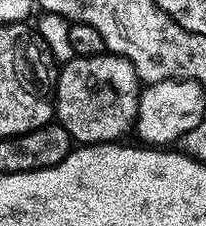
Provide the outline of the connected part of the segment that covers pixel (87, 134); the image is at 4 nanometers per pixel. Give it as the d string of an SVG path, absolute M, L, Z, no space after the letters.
M110 51L92 57L72 56L70 60L64 63L63 70L58 70L53 100L58 124L63 125L65 131L69 131L72 142L82 143L87 147L103 147L108 143L118 142L115 140L125 136L127 132L130 134L135 124L135 116L139 114L141 92L141 82L134 67L123 57L116 57Z

